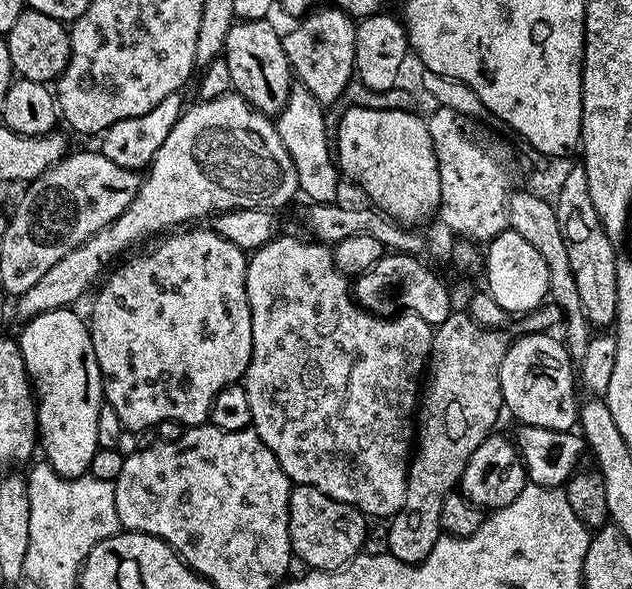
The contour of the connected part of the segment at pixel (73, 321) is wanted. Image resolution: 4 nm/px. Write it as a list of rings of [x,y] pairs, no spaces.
[[[67,307],[64,309],[53,309],[47,313],[41,313],[35,317],[29,318],[25,322],[26,325],[22,329],[22,334],[17,334],[16,340],[20,351],[24,355],[24,363],[26,364],[26,373],[30,376],[33,392],[36,394],[36,408],[38,410],[38,436],[40,438],[40,449],[46,452],[44,457],[45,464],[51,465],[52,468],[59,473],[61,477],[76,478],[84,477],[89,474],[90,464],[92,463],[92,455],[96,455],[96,451],[100,447],[98,441],[98,416],[101,415],[102,409],[104,413],[104,394],[102,392],[102,372],[96,363],[96,351],[92,347],[92,339],[90,331],[85,320],[82,321],[74,314],[73,308]]]

